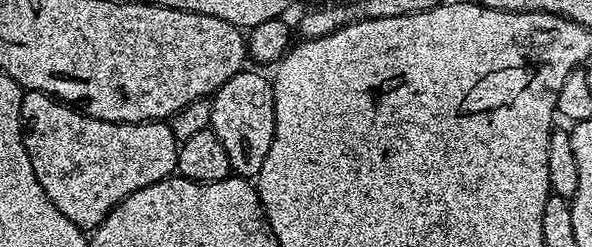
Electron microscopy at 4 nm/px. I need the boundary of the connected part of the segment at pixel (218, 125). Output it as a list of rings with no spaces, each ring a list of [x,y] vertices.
[[[241,71],[234,74],[212,94],[210,127],[218,135],[237,177],[254,179],[262,171],[266,151],[274,139],[274,91],[271,80],[260,73]]]

